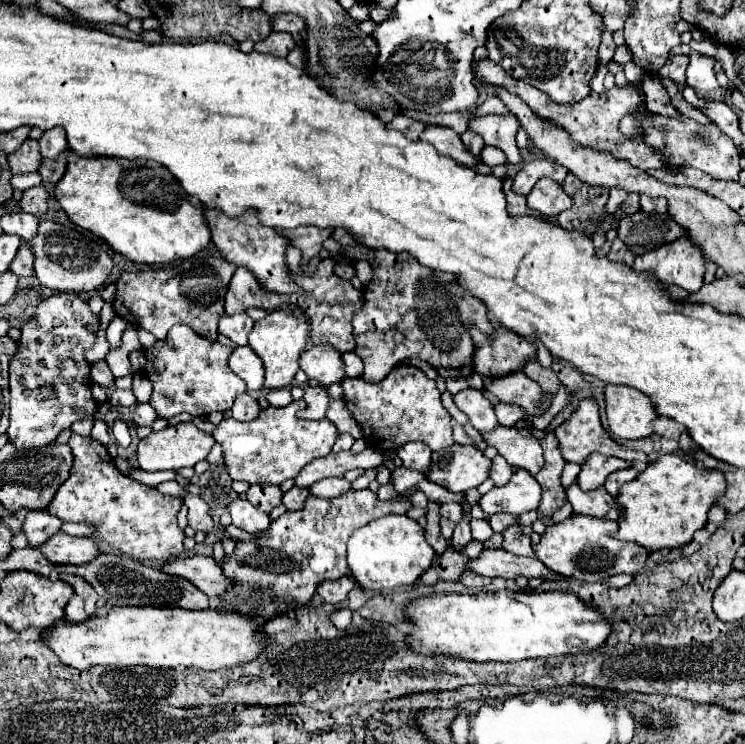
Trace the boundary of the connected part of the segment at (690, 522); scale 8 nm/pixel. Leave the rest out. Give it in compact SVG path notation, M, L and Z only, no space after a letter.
M676 454L660 456L656 462L638 476L638 480L626 484L616 502L622 508L620 528L614 534L618 540L636 542L648 552L660 548L682 548L688 544L696 530L704 528L708 522L708 510L726 492L726 478L718 470L706 470L696 464L684 462Z

